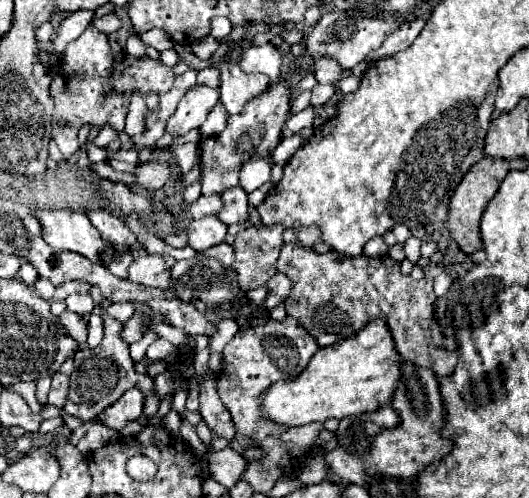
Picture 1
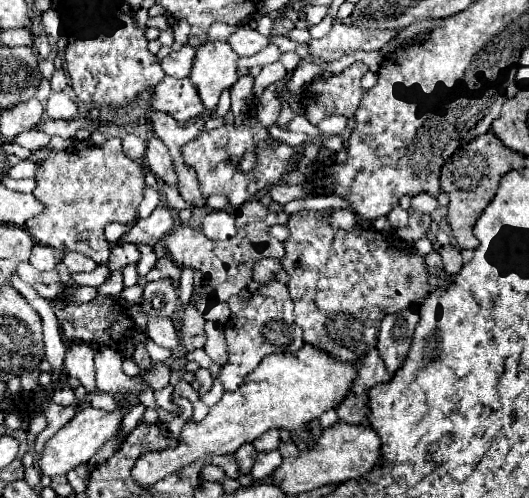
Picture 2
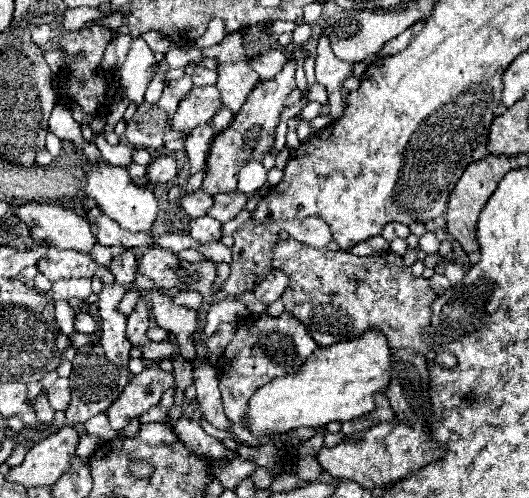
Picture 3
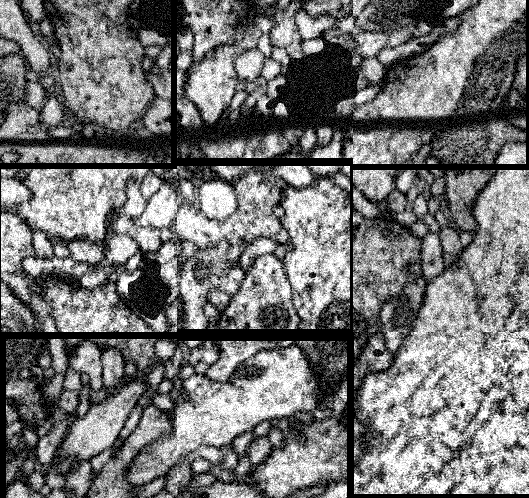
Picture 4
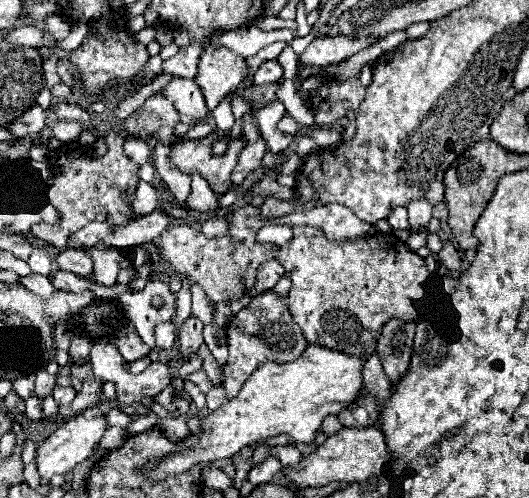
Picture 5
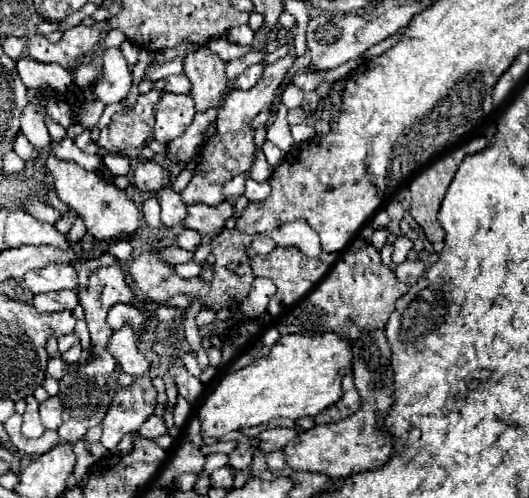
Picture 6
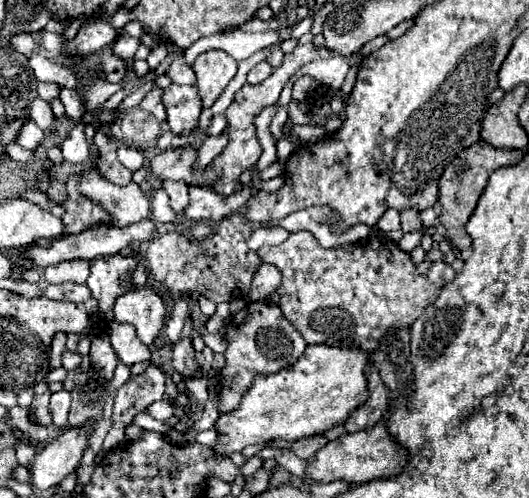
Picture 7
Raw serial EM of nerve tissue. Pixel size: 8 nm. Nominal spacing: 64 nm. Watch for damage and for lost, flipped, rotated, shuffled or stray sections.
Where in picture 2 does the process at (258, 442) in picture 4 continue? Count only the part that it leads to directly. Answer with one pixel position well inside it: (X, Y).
(265, 464)

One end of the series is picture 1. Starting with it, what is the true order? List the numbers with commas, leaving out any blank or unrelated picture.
1, 3, 6, 7, 5, 2, 4

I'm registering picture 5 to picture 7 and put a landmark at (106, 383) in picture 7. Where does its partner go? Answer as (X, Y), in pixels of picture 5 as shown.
(109, 377)

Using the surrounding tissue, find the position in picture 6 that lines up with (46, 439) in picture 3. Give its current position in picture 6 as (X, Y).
(38, 458)

